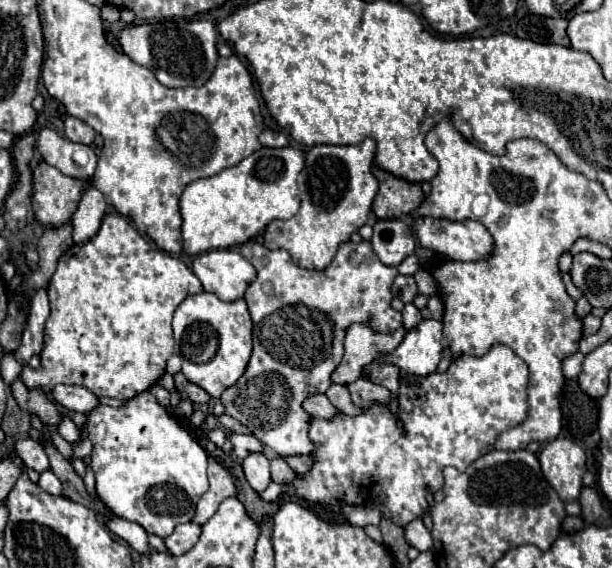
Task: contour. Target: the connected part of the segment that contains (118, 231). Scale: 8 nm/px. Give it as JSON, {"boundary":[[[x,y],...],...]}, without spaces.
{"boundary":[[[106,214],[102,220],[102,226],[98,230],[98,234],[88,240],[86,244],[78,246],[70,246],[58,260],[56,272],[50,278],[50,288],[48,288],[48,298],[50,298],[50,318],[46,320],[46,328],[44,328],[44,350],[40,354],[40,368],[22,368],[22,382],[28,390],[36,390],[42,388],[46,394],[56,386],[56,384],[78,384],[78,386],[86,386],[90,388],[96,396],[108,396],[108,398],[118,398],[118,400],[130,400],[142,392],[146,392],[154,382],[158,382],[164,374],[166,368],[166,360],[174,354],[174,334],[172,334],[172,314],[174,310],[180,306],[182,300],[186,300],[188,296],[200,294],[204,292],[200,280],[196,278],[196,274],[180,260],[168,256],[166,252],[154,248],[150,242],[146,242],[134,226],[130,226],[126,222],[126,218],[118,216],[118,214]]]}

